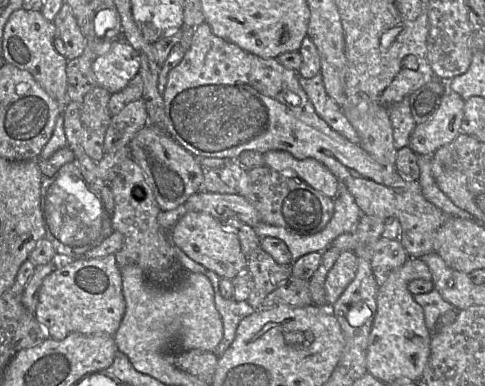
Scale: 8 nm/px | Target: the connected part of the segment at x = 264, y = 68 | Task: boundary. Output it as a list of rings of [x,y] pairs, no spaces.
[[[205,21],[193,29],[189,49],[169,71],[162,98],[165,132],[195,157],[234,159],[246,150],[262,154],[269,150],[284,150],[296,159],[313,158],[321,162],[346,186],[362,214],[399,221],[400,235],[397,239],[409,258],[420,259],[434,252],[438,229],[449,217],[454,217],[427,201],[418,181],[407,181],[395,168],[381,165],[359,144],[352,143],[321,119],[299,84],[297,71],[285,68],[276,58],[259,57],[216,36]]]

